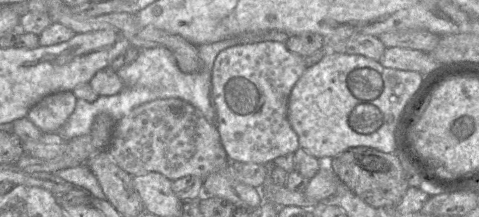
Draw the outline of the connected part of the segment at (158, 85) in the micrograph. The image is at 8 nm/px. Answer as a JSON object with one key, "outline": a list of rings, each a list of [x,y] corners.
{"outline":[[[280,31],[243,33],[219,42],[198,46],[198,54],[203,62],[199,72],[183,72],[169,49],[149,48],[140,49],[137,58],[130,64],[117,71],[123,83],[121,91],[115,95],[99,96],[94,102],[87,102],[80,98],[76,100],[76,107],[66,123],[57,132],[65,140],[83,136],[90,133],[95,117],[100,113],[109,114],[114,121],[119,121],[135,107],[157,99],[179,98],[199,109],[208,122],[216,123],[216,111],[212,101],[212,68],[217,55],[232,46],[260,42],[286,43],[289,35]]]}

